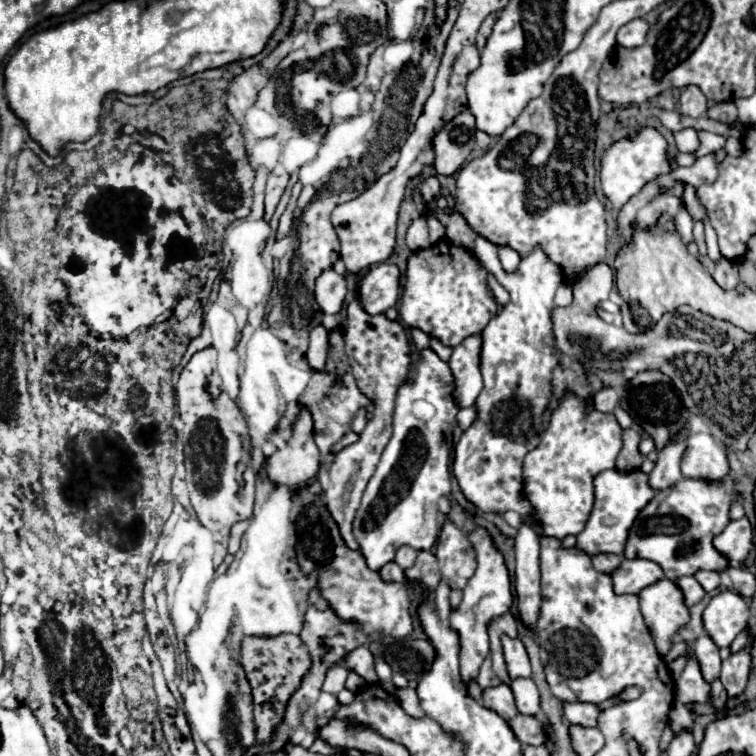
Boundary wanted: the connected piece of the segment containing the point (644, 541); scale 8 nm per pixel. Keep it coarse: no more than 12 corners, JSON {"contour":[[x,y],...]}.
{"contour":[[682,478],[638,514],[624,556],[676,580],[724,572],[712,538],[740,490]]}

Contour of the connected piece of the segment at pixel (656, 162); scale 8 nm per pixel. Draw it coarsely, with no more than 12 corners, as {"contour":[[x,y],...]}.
{"contour":[[652,126],[610,144],[600,184],[620,210],[670,174],[666,138]]}

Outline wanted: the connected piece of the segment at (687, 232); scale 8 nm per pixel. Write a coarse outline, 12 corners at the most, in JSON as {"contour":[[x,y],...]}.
{"contour":[[684,202],[676,216],[676,232],[684,244],[694,242],[694,220]]}

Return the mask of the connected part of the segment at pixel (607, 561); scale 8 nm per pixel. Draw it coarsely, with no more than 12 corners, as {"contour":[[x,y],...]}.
{"contour":[[594,554],[596,570],[610,574],[620,564],[618,554]]}

